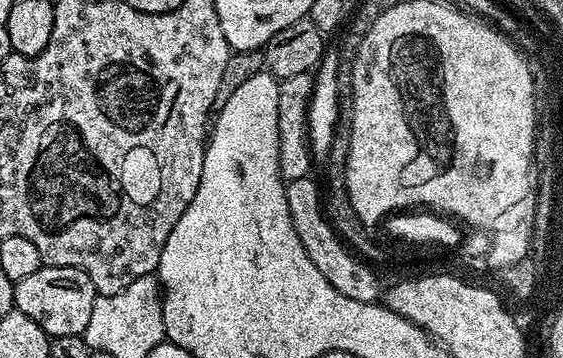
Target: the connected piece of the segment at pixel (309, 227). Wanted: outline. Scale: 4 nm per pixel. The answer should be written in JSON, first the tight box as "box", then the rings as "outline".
{"box":[286,176,379,302],"outline":[[[308,176],[301,180],[293,180],[286,183],[287,203],[289,204],[289,216],[293,220],[293,228],[297,228],[297,236],[309,252],[309,260],[317,264],[317,272],[341,292],[341,296],[349,296],[349,300],[361,300],[362,302],[379,302],[379,278],[374,274],[372,267],[363,258],[356,256],[345,245],[334,228],[327,221],[324,214],[324,199],[319,196],[319,186],[314,182],[314,177]]]}

